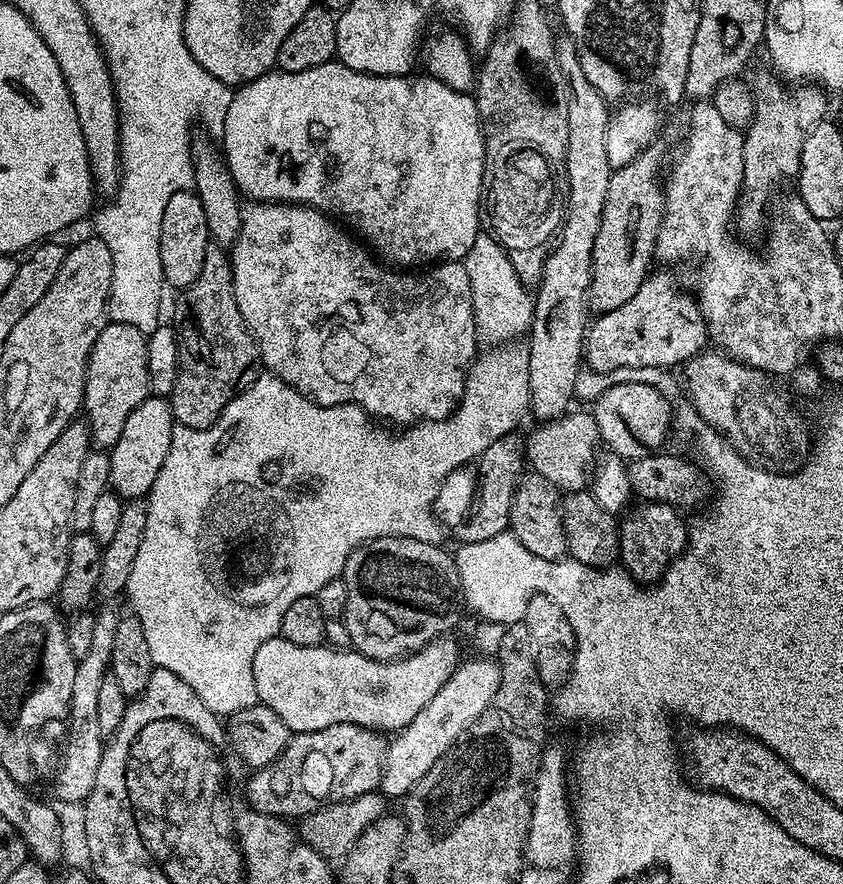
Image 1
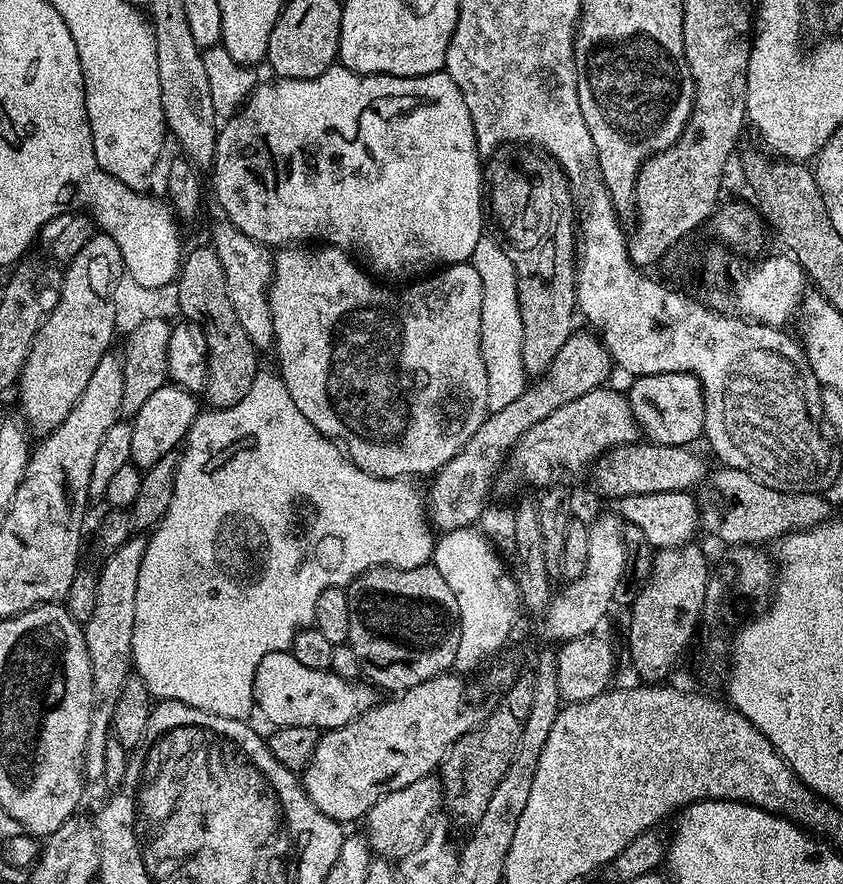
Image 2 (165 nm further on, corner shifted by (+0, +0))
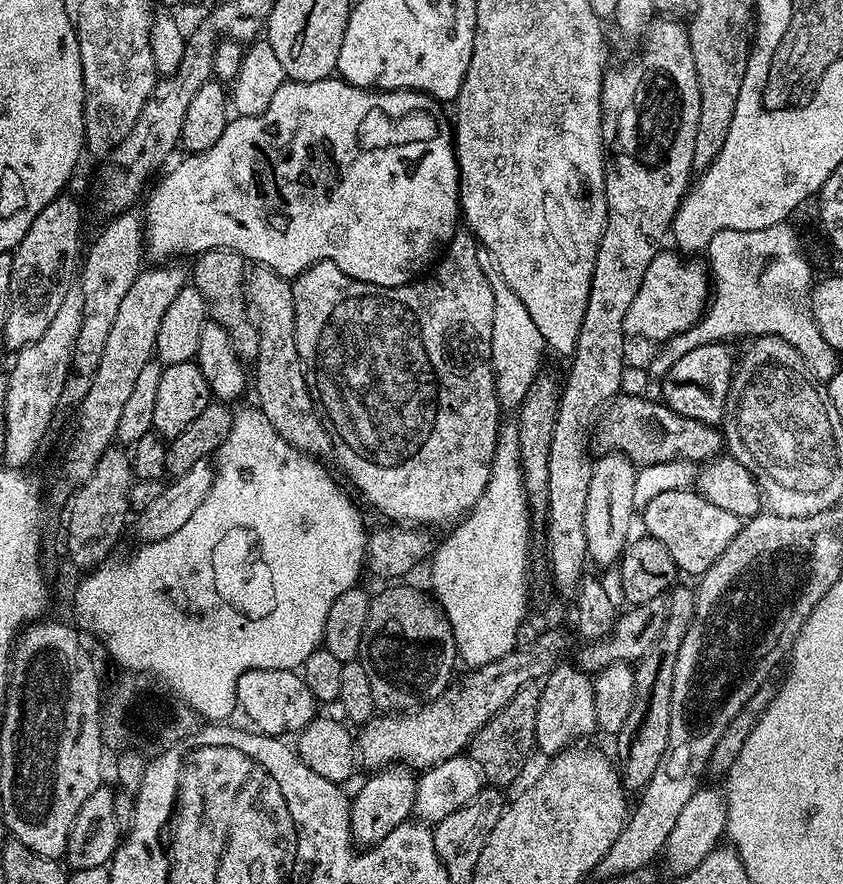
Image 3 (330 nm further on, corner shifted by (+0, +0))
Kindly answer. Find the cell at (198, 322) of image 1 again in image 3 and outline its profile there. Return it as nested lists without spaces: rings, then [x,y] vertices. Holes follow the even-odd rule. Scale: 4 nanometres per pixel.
[[[215,248],[199,253],[195,260],[196,265],[193,266],[192,272],[190,268],[190,284],[198,290],[198,294],[202,294],[210,319],[218,322],[222,330],[226,330],[239,360],[255,361],[258,354],[258,330],[252,325],[252,317],[248,315],[248,304],[244,300],[244,257],[230,248]]]

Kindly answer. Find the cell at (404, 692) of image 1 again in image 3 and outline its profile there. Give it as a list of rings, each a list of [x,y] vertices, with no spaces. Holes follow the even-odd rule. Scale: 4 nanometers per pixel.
[[[251,668],[246,670],[238,678],[236,703],[239,711],[241,713],[244,711],[252,719],[251,727],[255,731],[265,736],[275,736],[277,738],[287,737],[287,732],[300,733],[318,715],[318,709],[316,709],[318,708],[318,702],[314,698],[314,694],[310,694],[310,686],[306,686],[303,675],[292,670],[278,670],[277,668]]]

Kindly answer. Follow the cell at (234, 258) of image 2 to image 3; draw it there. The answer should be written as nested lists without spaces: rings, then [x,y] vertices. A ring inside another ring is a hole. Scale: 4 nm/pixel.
[[[252,266],[247,269],[244,278],[244,300],[248,304],[248,315],[252,317],[252,325],[258,330],[258,354],[254,361],[255,403],[270,426],[290,446],[297,448],[305,456],[313,458],[331,457],[332,443],[327,430],[316,413],[316,404],[308,393],[306,374],[302,366],[302,358],[298,354],[298,342],[294,342],[294,296],[292,280],[280,276],[274,270]]]

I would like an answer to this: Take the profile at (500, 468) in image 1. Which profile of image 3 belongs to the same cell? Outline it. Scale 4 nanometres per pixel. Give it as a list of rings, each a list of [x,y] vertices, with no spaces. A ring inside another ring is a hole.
[[[617,395],[615,400],[605,407],[595,425],[594,444],[595,447],[597,444],[601,453],[622,452],[624,456],[632,460],[633,464],[644,467],[672,460],[689,460],[692,463],[700,464],[715,459],[723,451],[723,433],[715,425],[678,415],[670,410],[666,404],[658,400],[653,403],[640,396],[624,395]]]

